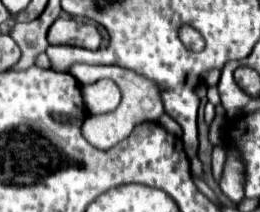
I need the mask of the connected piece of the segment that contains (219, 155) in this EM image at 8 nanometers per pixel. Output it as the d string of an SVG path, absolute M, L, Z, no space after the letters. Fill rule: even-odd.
M218 145L212 151L212 175L214 175L214 181L216 183L220 183L220 179L222 179L224 163L226 163L226 149L222 145Z

